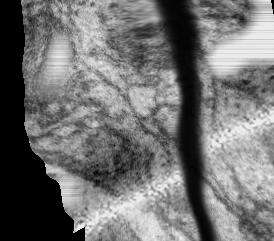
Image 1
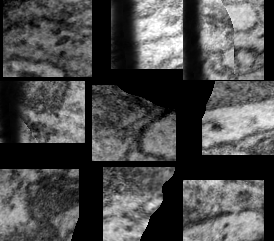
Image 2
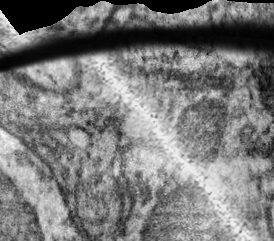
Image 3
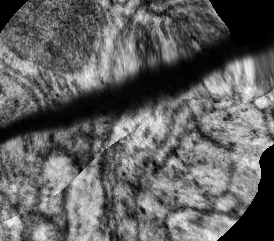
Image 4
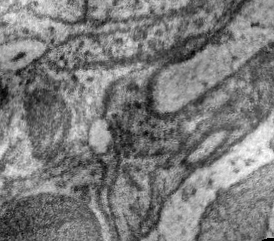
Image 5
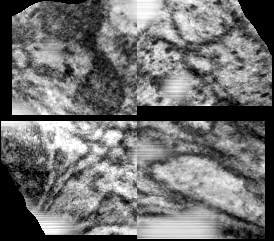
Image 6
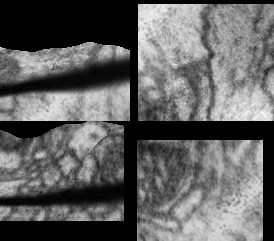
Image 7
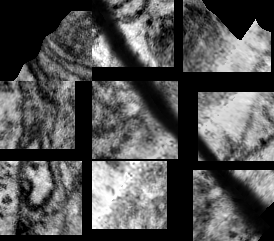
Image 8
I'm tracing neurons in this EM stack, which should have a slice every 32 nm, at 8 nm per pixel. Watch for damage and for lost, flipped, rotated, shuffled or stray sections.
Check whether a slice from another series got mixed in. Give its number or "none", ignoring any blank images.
7

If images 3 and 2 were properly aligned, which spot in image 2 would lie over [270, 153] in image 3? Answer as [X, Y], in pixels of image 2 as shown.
[36, 192]

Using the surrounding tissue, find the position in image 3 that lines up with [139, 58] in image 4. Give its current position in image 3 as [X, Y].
[246, 153]

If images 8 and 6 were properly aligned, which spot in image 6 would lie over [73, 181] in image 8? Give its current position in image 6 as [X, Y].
[168, 196]

